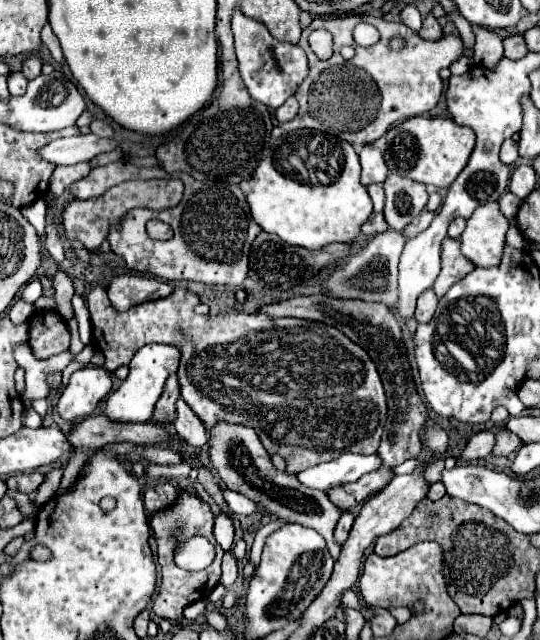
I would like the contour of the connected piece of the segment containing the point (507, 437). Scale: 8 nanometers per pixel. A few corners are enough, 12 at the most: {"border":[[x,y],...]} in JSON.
{"border":[[501,427],[493,455],[509,455],[521,449],[521,439]]}

